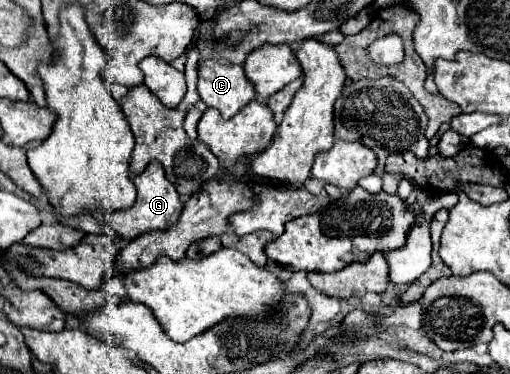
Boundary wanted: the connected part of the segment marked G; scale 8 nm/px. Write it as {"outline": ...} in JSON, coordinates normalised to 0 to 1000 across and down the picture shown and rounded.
{"outline":[[[294,436],[294,447],[286,447],[286,457],[278,468],[267,468],[263,495],[267,495],[267,511],[271,511],[271,532],[267,532],[263,553],[255,553],[247,564],[204,575],[208,596],[243,644],[259,644],[263,634],[271,634],[278,623],[318,618],[318,612],[341,602],[353,580],[353,564],[357,564],[357,532],[353,532],[349,511],[341,511],[337,489],[318,468],[318,447],[310,447],[310,436]]]}

